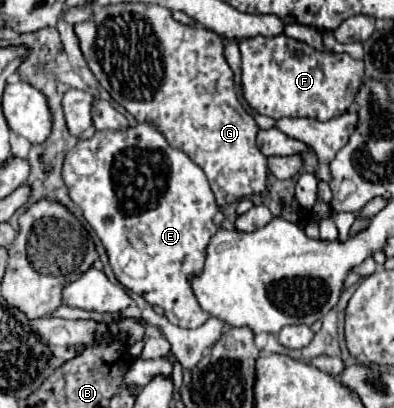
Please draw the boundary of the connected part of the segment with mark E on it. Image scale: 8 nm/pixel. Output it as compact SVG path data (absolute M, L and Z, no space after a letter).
M138 122L126 130L98 130L90 140L80 140L66 152L62 178L72 202L82 210L86 222L104 244L118 282L134 294L144 296L148 304L164 308L164 316L172 324L180 328L202 326L210 314L200 308L188 284L188 276L202 266L204 248L216 232L212 216L218 212L202 168L182 150L172 148L152 124Z

